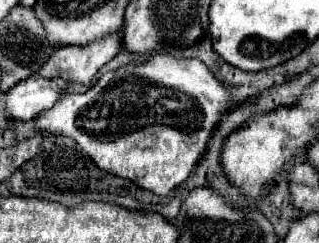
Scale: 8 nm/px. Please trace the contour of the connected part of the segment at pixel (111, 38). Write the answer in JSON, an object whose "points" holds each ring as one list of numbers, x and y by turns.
{"points":[[123,28,85,46,61,46,41,68,41,76,63,76,73,82,89,84,97,70,113,60,123,48]]}

